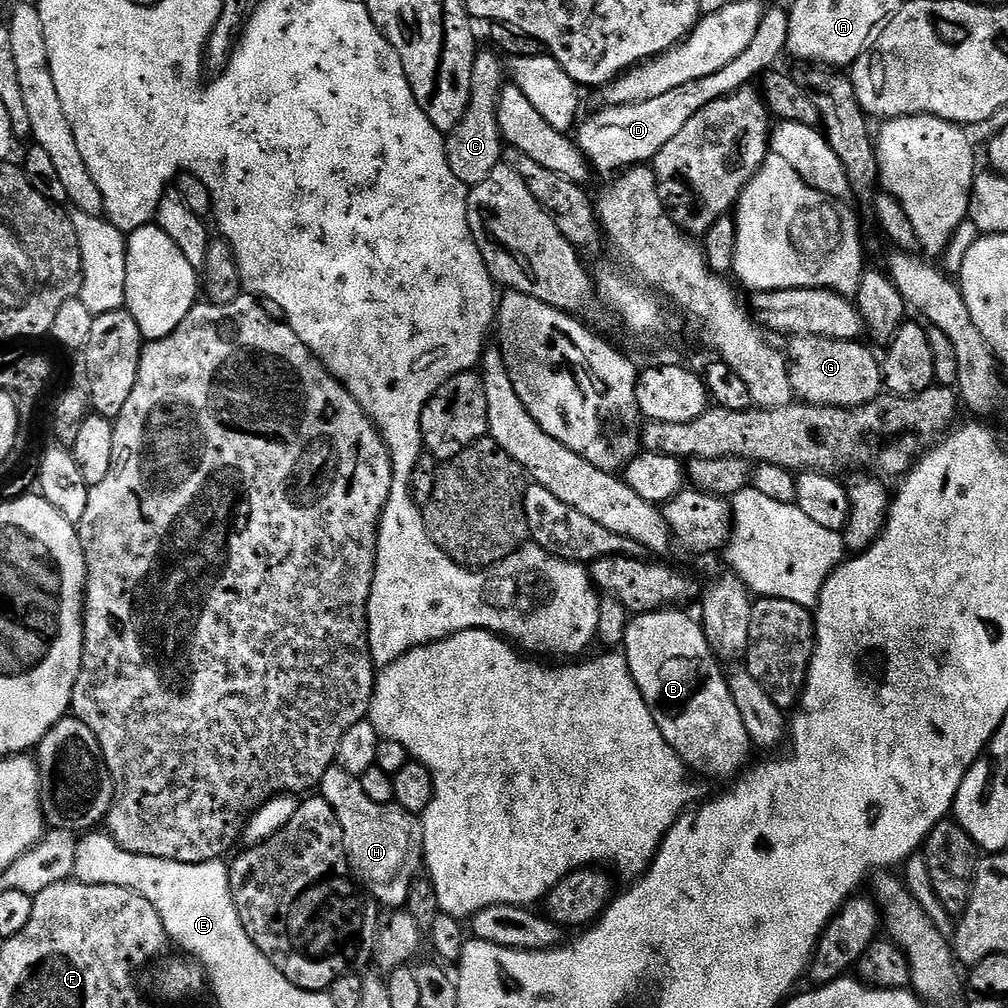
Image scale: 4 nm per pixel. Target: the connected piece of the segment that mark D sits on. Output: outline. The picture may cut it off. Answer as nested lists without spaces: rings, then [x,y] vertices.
[[[769,7],[758,26],[758,32],[754,34],[754,40],[750,42],[750,46],[746,46],[746,50],[742,50],[742,54],[738,54],[738,58],[734,58],[734,62],[730,62],[730,66],[722,66],[722,70],[718,70],[718,74],[710,74],[710,78],[698,78],[698,82],[686,82],[686,86],[678,86],[678,90],[670,90],[670,94],[661,94],[659,98],[650,98],[646,102],[637,104],[613,104],[601,107],[601,112],[594,113],[584,125],[581,123],[575,129],[574,143],[595,171],[597,168],[600,172],[619,174],[630,168],[647,165],[656,157],[658,150],[662,150],[662,146],[666,146],[666,142],[670,142],[670,138],[674,138],[674,134],[679,134],[682,126],[686,126],[686,122],[690,122],[690,118],[694,118],[694,114],[702,110],[702,106],[710,106],[710,102],[721,100],[723,96],[731,96],[740,88],[751,85],[755,76],[756,79],[763,77],[765,72],[775,69],[776,59],[780,55],[782,57],[785,55],[787,45],[788,12],[785,9]]]

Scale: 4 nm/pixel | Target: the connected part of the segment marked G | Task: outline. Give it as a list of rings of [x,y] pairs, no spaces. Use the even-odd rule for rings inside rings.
[[[793,336],[787,341],[786,359],[792,395],[806,404],[834,408],[856,408],[868,404],[882,392],[882,364],[874,353],[855,340],[818,340]]]

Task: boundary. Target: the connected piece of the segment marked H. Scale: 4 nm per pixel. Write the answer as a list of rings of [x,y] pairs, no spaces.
[[[333,766],[326,770],[318,785],[319,795],[334,810],[336,825],[340,827],[342,841],[342,856],[346,861],[346,868],[354,877],[355,883],[364,888],[381,904],[384,910],[403,909],[408,901],[408,896],[414,891],[412,874],[412,832],[414,836],[414,820],[409,813],[396,807],[395,803],[379,804],[363,794],[360,781],[357,777],[341,772]]]

